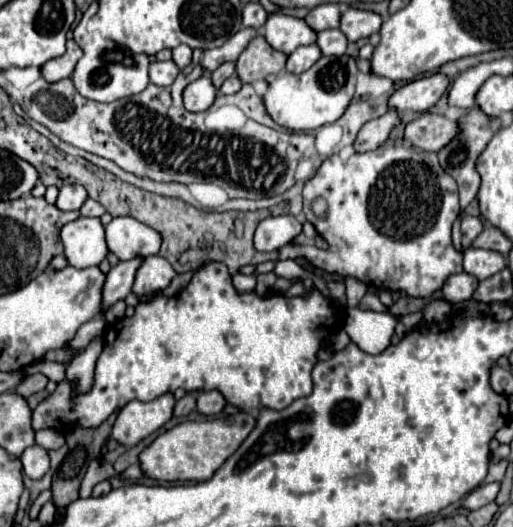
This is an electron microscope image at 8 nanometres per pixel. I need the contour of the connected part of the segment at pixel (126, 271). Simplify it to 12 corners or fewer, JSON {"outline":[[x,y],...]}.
{"outline":[[142,258],[120,262],[106,274],[104,310],[132,292]]}

